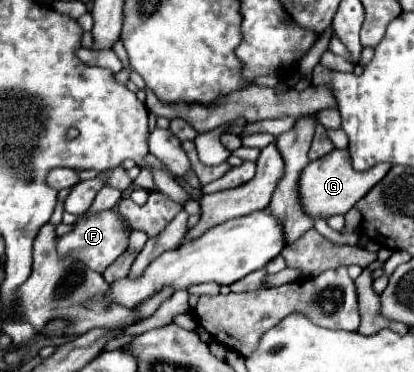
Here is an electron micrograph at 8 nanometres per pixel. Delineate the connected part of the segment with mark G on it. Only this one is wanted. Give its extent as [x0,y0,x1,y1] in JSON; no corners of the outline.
[298,150,390,218]

